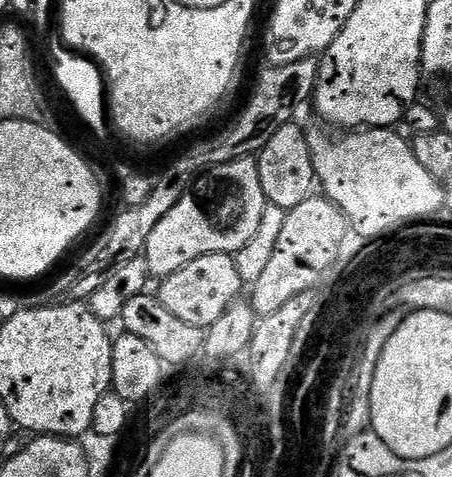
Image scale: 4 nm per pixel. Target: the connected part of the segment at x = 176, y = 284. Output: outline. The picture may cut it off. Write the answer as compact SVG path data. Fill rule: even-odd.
M230 253L203 254L203 258L195 258L195 262L187 262L183 270L175 270L175 274L164 277L160 281L159 299L175 318L183 322L191 322L196 328L210 329L229 307L237 303L242 295L243 283L239 276L239 267Z

